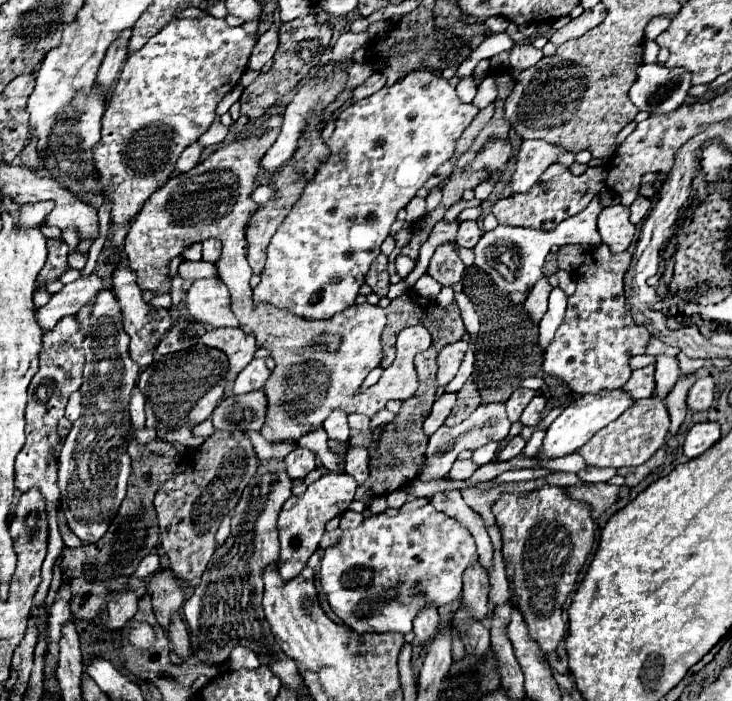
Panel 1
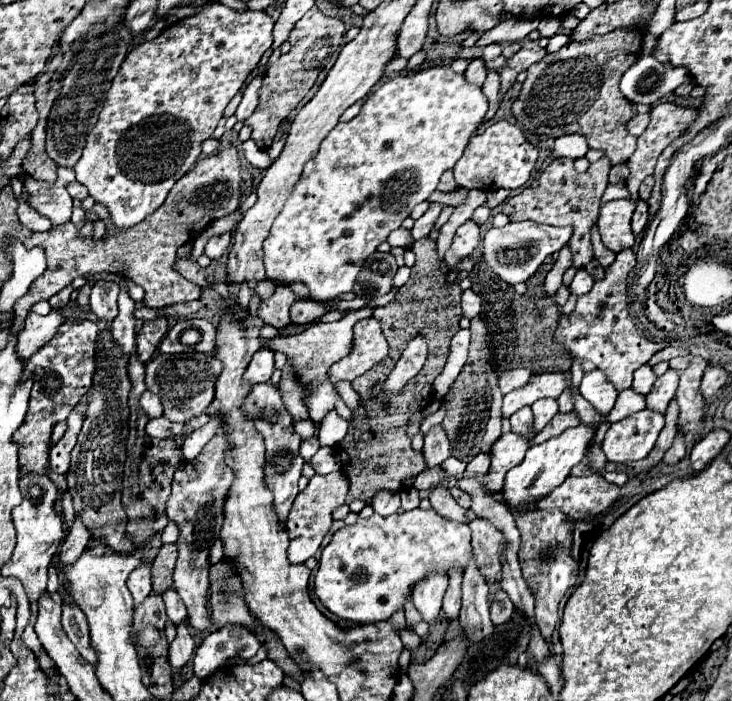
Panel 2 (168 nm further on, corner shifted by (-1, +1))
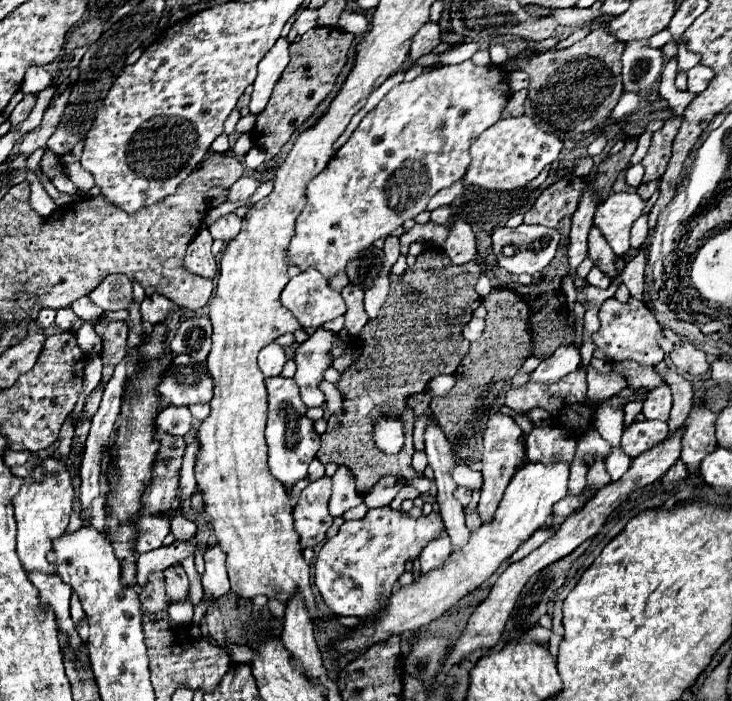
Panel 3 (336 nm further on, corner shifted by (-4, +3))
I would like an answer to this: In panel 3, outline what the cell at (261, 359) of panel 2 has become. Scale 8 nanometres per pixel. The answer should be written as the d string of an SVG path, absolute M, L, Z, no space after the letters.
M278 343L266 345L258 355L258 367L264 373L264 377L280 375L284 363L286 363L286 355L284 355L284 349Z

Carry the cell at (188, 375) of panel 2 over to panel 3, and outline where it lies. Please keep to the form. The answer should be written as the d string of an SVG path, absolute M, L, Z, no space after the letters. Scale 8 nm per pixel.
M170 363L158 385L158 393L172 405L196 405L210 403L214 381L204 363L176 365Z

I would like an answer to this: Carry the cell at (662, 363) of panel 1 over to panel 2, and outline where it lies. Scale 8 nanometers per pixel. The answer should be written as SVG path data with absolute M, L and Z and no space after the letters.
M669 369L665 375L661 375L657 379L657 383L653 385L651 393L645 397L647 409L657 411L657 413L665 413L669 401L675 397L677 383L679 383L679 375L673 369Z

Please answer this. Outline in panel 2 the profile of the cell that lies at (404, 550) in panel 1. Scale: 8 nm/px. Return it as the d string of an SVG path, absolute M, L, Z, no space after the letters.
M413 509L381 517L373 513L369 519L357 519L355 525L339 529L331 543L323 549L319 569L315 575L315 593L333 615L355 623L377 623L387 621L397 609L401 609L411 595L415 581L425 577L431 569L449 569L449 565L467 565L471 555L471 529L467 523L457 523L441 517L437 511Z

